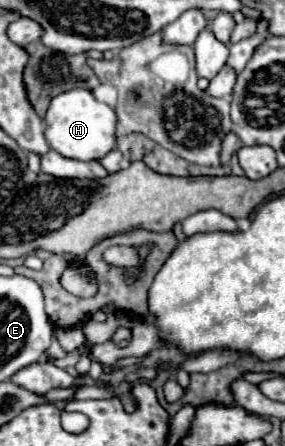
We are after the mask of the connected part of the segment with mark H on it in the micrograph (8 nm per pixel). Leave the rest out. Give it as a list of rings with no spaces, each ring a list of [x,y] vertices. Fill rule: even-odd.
[[[75,88],[57,94],[49,102],[49,110],[43,118],[45,140],[49,146],[65,158],[73,160],[99,160],[115,148],[115,110],[103,102],[97,102],[89,90]]]

